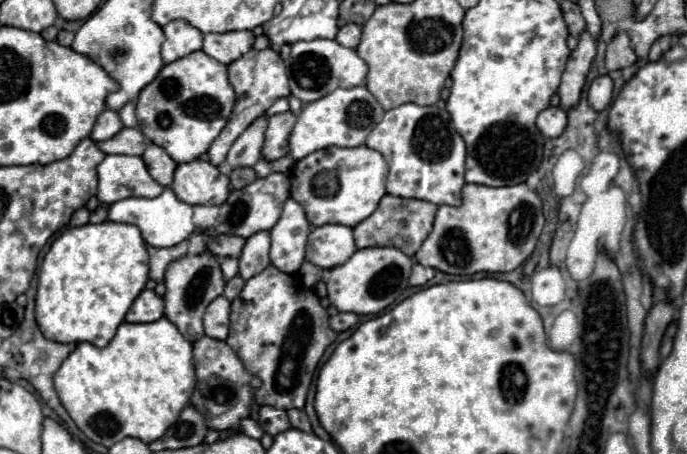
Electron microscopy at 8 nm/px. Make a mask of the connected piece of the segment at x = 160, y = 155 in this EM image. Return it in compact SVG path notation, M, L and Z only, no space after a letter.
M149 144L141 158L143 158L143 162L145 162L149 174L151 174L159 184L163 184L163 186L169 186L169 184L171 184L177 162L175 162L161 146Z

